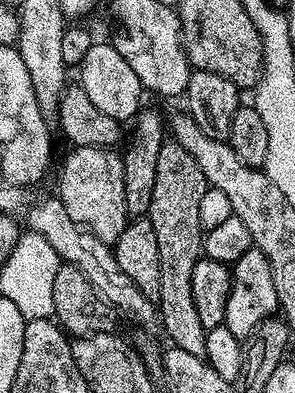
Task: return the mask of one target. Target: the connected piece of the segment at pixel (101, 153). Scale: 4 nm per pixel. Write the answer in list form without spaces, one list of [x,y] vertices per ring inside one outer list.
[[[76,146],[72,154],[63,162],[63,171],[59,174],[59,190],[57,197],[65,204],[65,212],[73,216],[73,220],[83,229],[88,230],[97,240],[114,244],[129,223],[127,217],[127,170],[121,159],[115,155],[114,149],[106,146]]]

